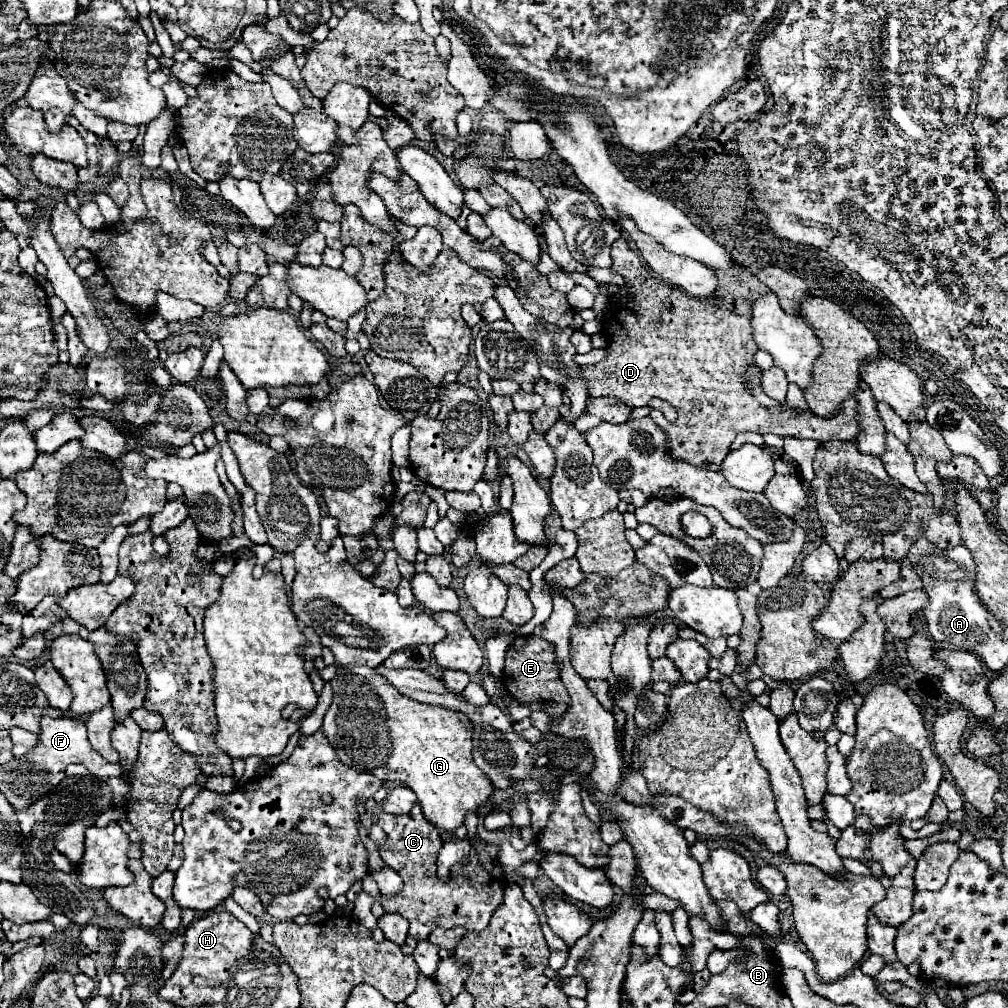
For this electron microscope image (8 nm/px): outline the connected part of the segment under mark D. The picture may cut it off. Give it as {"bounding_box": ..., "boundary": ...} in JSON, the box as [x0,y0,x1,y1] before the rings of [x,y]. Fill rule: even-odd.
{"bounding_box":[581,238,857,470],"boundary":[[[617,238],[613,242],[611,258],[611,270],[625,278],[625,286],[619,288],[619,300],[615,296],[609,298],[607,314],[601,320],[601,334],[607,338],[607,356],[595,366],[581,366],[581,376],[587,380],[587,394],[591,398],[613,396],[631,408],[645,406],[651,398],[669,402],[679,414],[675,436],[669,436],[671,456],[703,470],[719,470],[719,462],[729,452],[731,442],[739,432],[745,430],[759,434],[771,432],[781,438],[811,438],[817,442],[853,440],[853,430],[857,428],[853,398],[841,402],[837,416],[833,414],[831,418],[821,418],[809,410],[791,408],[787,402],[779,404],[777,412],[771,412],[749,394],[749,390],[743,386],[743,380],[747,370],[755,366],[753,356],[757,346],[753,342],[753,330],[747,316],[739,316],[723,306],[715,306],[713,302],[687,296],[685,290],[665,284],[661,278],[651,274],[641,254],[637,254],[637,250],[633,250],[625,238]]]}

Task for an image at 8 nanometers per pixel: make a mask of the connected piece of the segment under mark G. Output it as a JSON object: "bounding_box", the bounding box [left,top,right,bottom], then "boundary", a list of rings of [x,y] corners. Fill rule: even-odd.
{"bounding_box":[323,664,493,832],"boundary":[[[359,664],[339,666],[335,678],[331,680],[331,686],[333,704],[323,718],[323,732],[341,762],[357,770],[371,772],[379,780],[385,778],[391,782],[403,782],[417,794],[425,818],[447,832],[459,828],[469,810],[477,812],[477,806],[489,800],[493,784],[489,784],[489,778],[485,778],[485,774],[481,774],[481,770],[473,762],[473,724],[463,712],[437,704],[417,702],[401,694],[375,668]]]}

